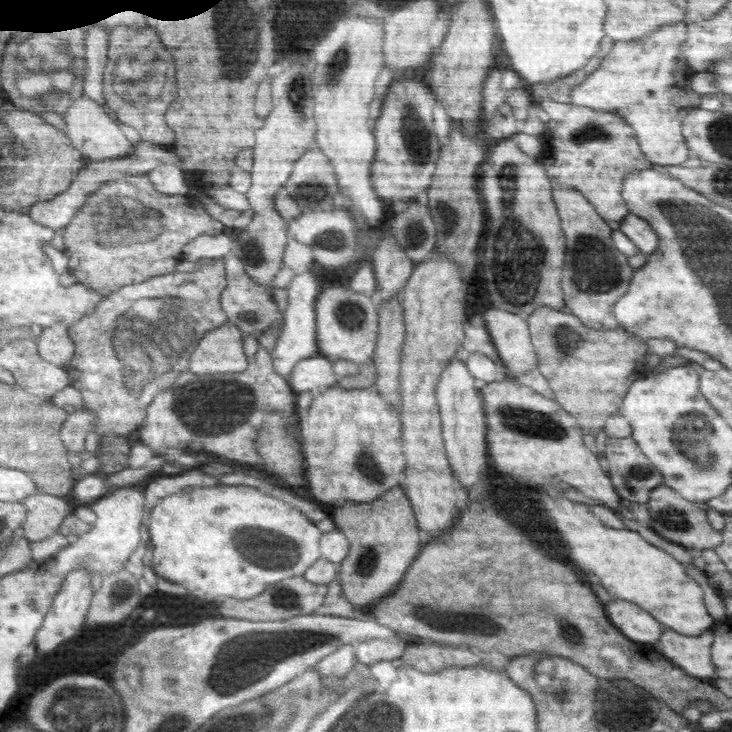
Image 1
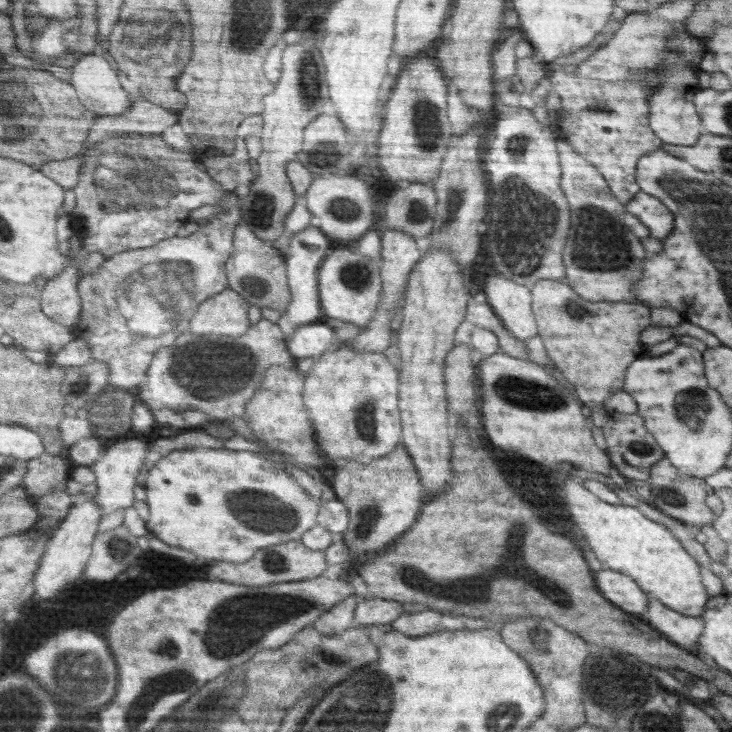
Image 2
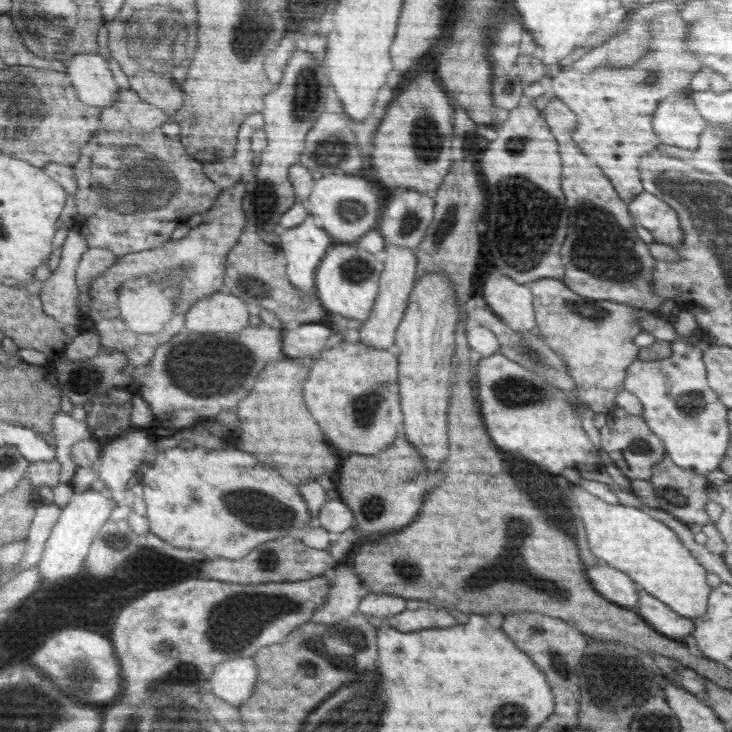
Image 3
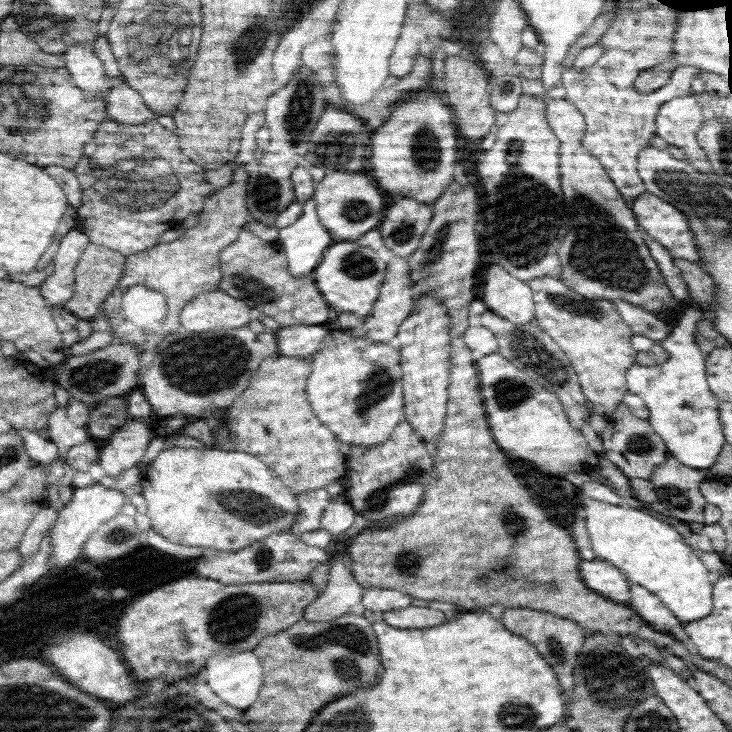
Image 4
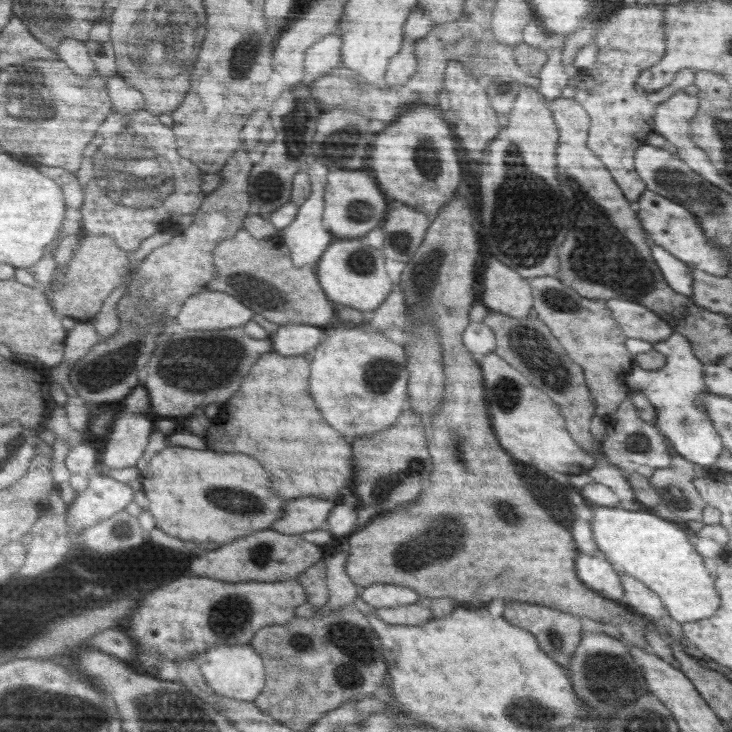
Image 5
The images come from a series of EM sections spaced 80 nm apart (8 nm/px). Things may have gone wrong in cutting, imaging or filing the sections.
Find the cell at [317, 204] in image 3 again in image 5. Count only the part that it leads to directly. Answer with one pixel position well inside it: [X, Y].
[355, 206]

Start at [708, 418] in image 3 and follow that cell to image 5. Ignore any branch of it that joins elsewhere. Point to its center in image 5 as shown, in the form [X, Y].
[676, 390]

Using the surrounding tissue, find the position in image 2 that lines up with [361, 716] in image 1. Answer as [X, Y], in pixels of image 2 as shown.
[354, 684]

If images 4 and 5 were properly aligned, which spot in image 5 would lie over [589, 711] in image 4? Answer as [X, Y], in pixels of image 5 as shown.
[589, 711]

